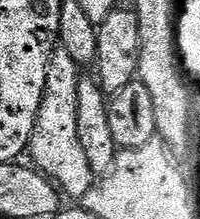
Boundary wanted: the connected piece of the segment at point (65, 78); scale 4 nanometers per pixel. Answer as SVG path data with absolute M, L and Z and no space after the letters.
M54 49L53 57L49 59L47 84L27 154L28 157L33 157L32 165L56 183L64 197L66 194L69 198L81 200L95 185L95 175L91 172L91 164L87 164L87 152L83 152L83 147L79 145L79 124L75 116L79 100L79 80L82 75L77 70L78 62L67 51Z

